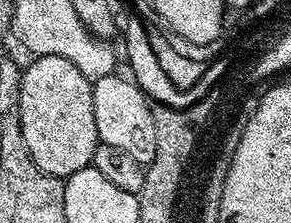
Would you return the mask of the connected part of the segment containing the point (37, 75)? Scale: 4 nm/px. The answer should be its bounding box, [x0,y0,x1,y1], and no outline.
[19,55,97,180]

